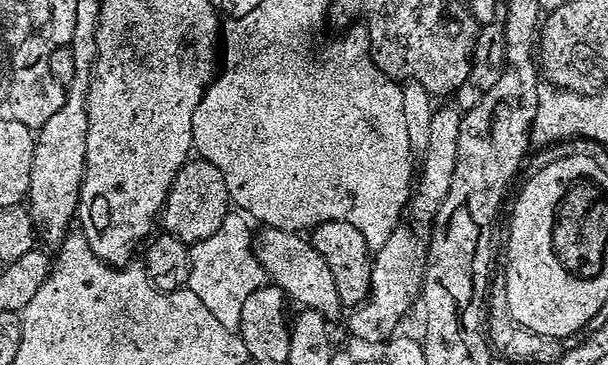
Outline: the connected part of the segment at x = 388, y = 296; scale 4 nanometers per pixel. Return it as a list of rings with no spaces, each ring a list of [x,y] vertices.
[[[438,106],[434,109],[432,131],[430,138],[428,138],[428,150],[421,153],[420,173],[417,175],[416,187],[412,192],[412,212],[414,208],[414,220],[418,225],[413,228],[412,225],[406,224],[407,222],[399,223],[398,227],[394,229],[394,233],[388,238],[388,242],[384,242],[384,246],[380,246],[373,253],[370,265],[370,294],[357,308],[349,313],[350,332],[358,340],[385,341],[397,329],[394,327],[401,322],[402,315],[410,308],[410,303],[413,300],[415,303],[415,300],[419,297],[422,286],[422,273],[426,267],[426,249],[431,225],[433,225],[438,208],[444,202],[444,194],[448,194],[448,186],[452,182],[452,170],[456,170],[456,154],[458,153],[461,121],[462,112],[457,107],[442,108],[442,106]]]

